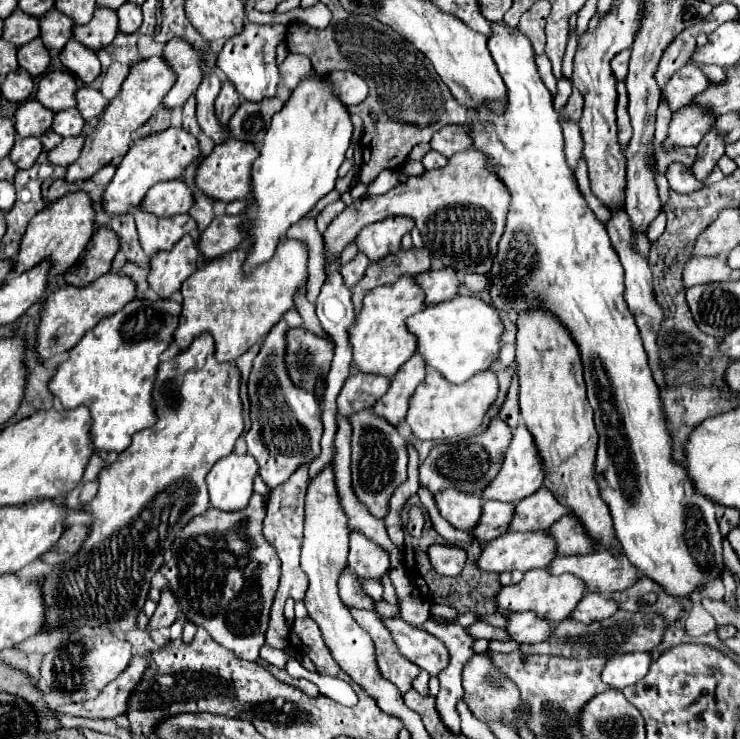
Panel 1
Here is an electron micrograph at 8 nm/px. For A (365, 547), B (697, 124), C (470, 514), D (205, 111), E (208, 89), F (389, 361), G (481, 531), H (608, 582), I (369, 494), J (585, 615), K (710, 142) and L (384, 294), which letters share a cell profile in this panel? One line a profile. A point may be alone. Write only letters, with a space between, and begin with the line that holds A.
A
B
C
D E
F L
G
H
I
J
K

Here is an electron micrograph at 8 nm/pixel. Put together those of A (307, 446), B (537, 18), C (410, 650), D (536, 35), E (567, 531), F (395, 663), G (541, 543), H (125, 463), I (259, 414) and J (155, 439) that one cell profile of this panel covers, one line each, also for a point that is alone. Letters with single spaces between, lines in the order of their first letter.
A I
B D
C
E
F
G
H J

